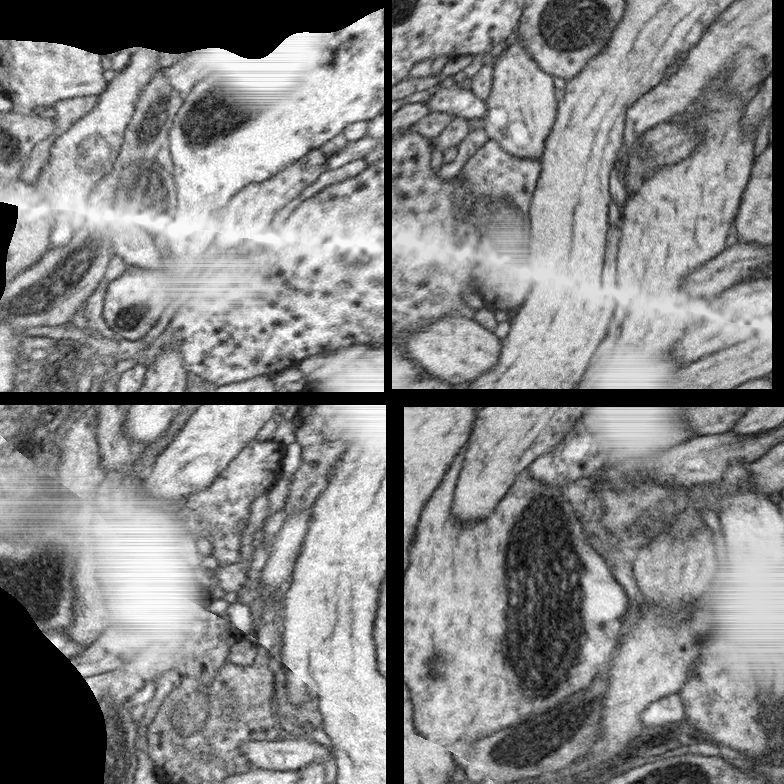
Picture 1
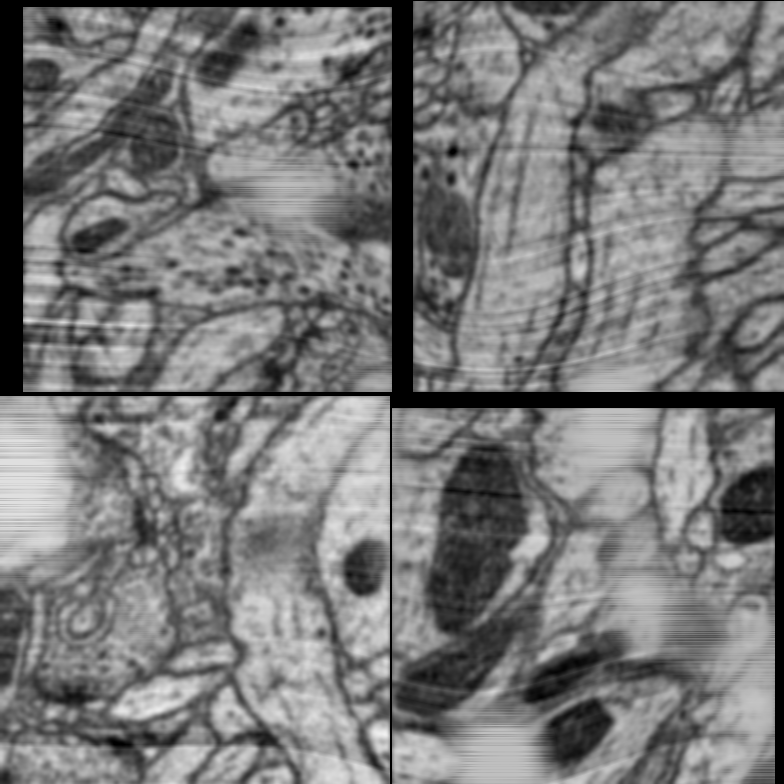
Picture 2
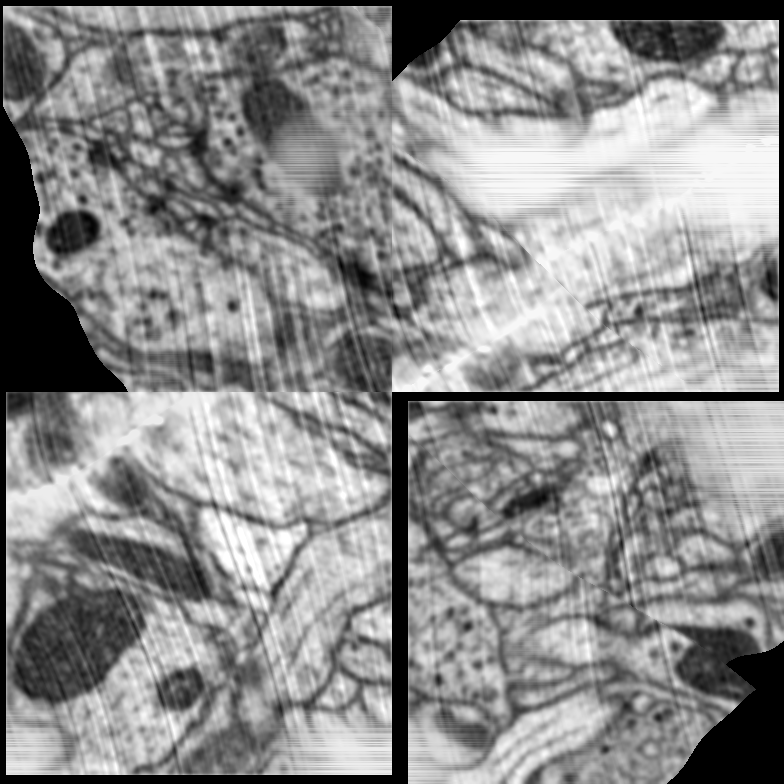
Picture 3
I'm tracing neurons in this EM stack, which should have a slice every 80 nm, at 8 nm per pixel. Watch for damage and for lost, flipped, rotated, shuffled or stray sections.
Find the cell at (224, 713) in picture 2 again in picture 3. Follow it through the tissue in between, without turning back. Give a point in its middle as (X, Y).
(340, 688)

